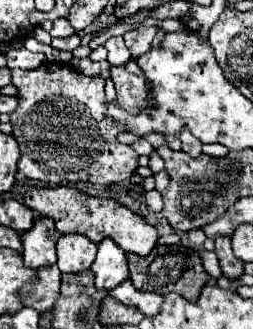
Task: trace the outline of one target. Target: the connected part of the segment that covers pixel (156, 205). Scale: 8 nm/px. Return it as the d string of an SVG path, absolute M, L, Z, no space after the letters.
M156 190L146 192L146 204L148 204L148 208L150 208L152 212L160 212L160 210L164 208L162 196L160 196L160 192L156 192Z

